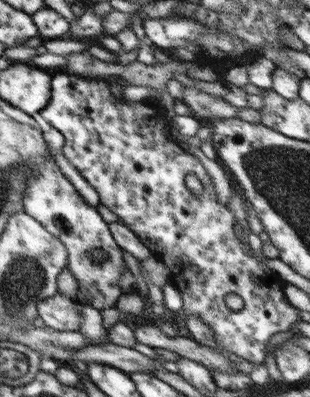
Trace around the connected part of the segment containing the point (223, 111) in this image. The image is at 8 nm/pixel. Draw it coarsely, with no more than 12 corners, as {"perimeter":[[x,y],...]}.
{"perimeter":[[183,85],[183,102],[195,116],[234,118],[222,97]]}

